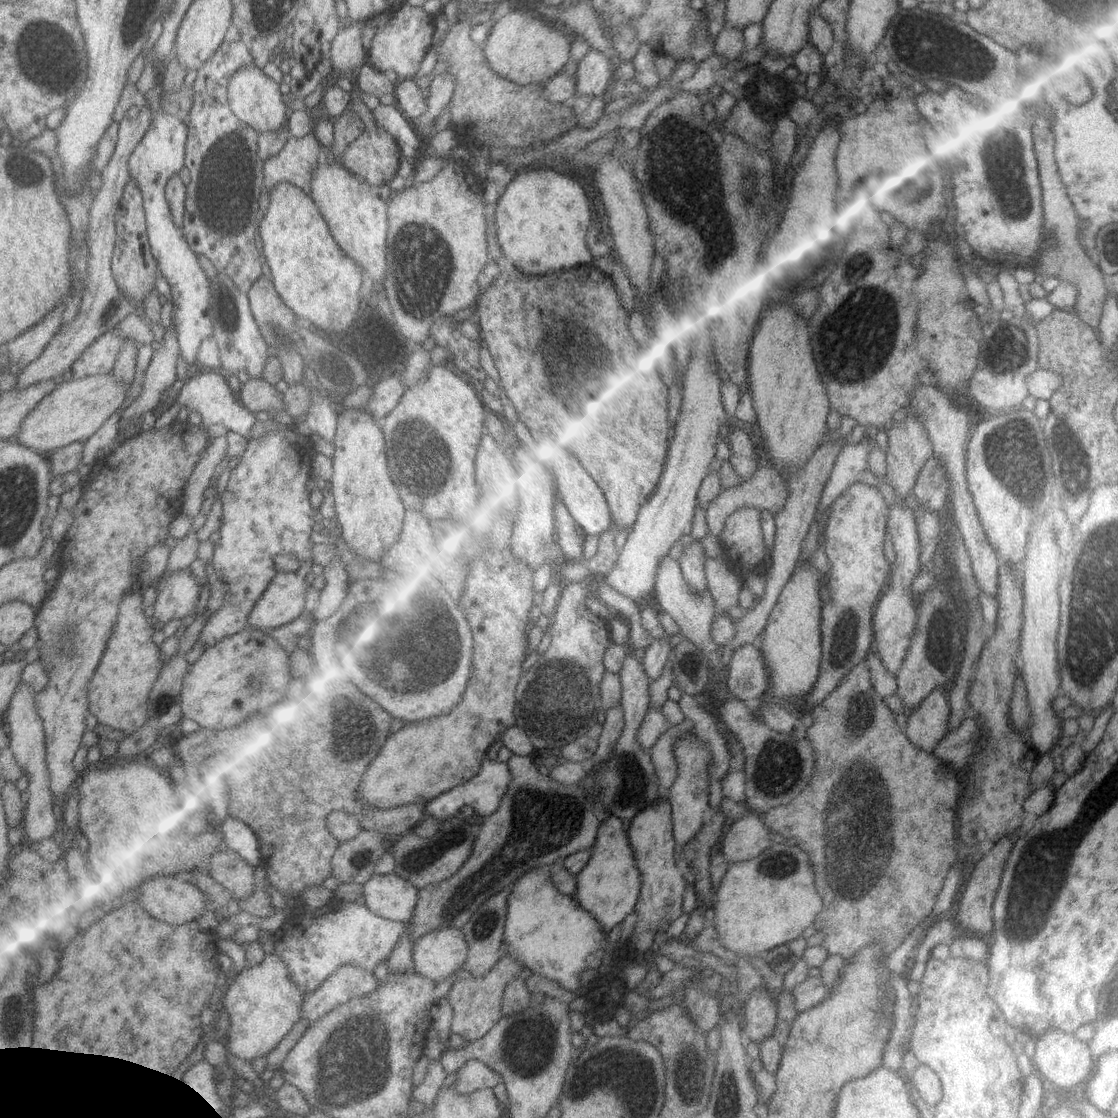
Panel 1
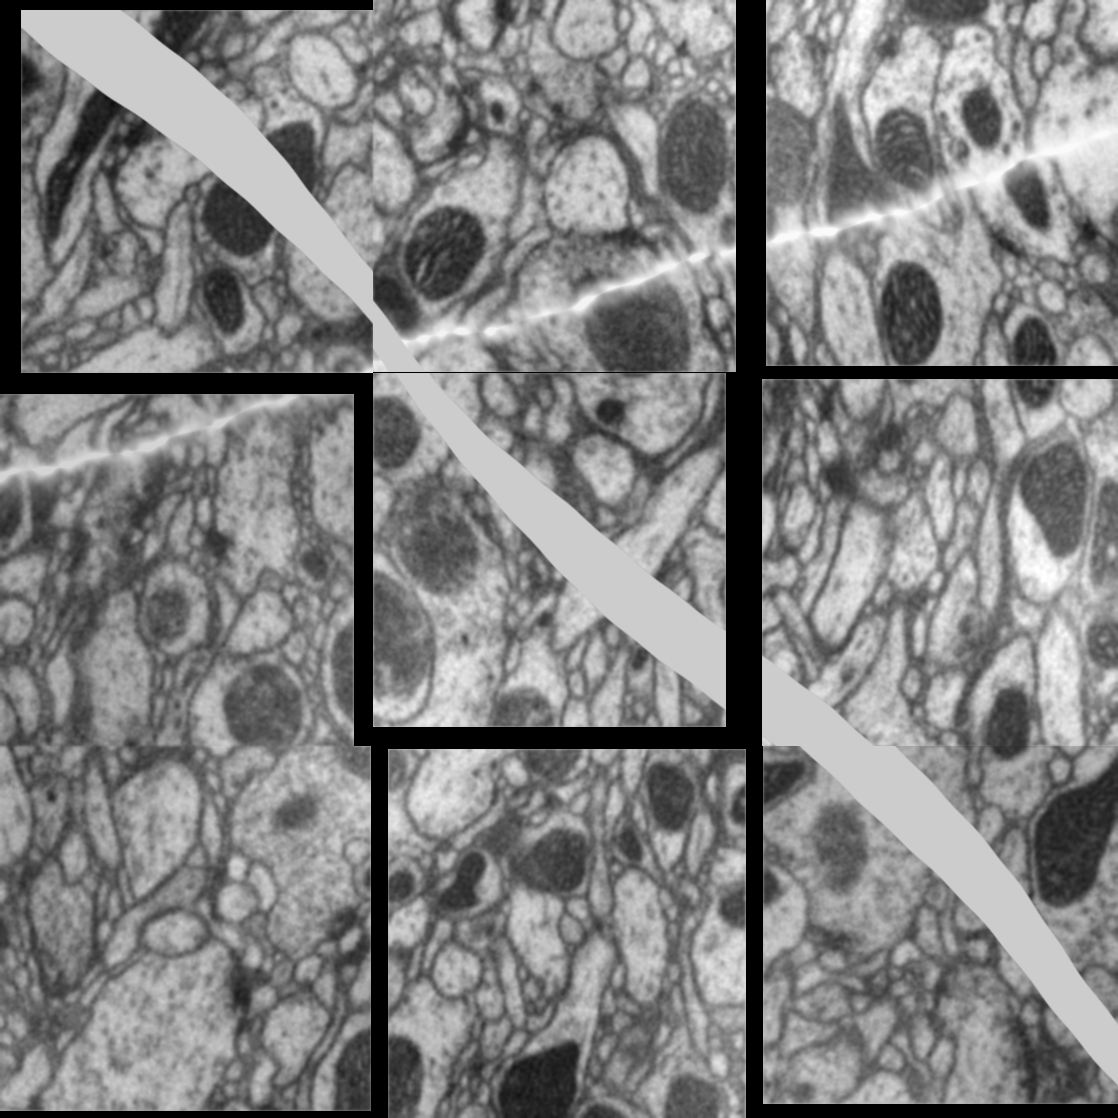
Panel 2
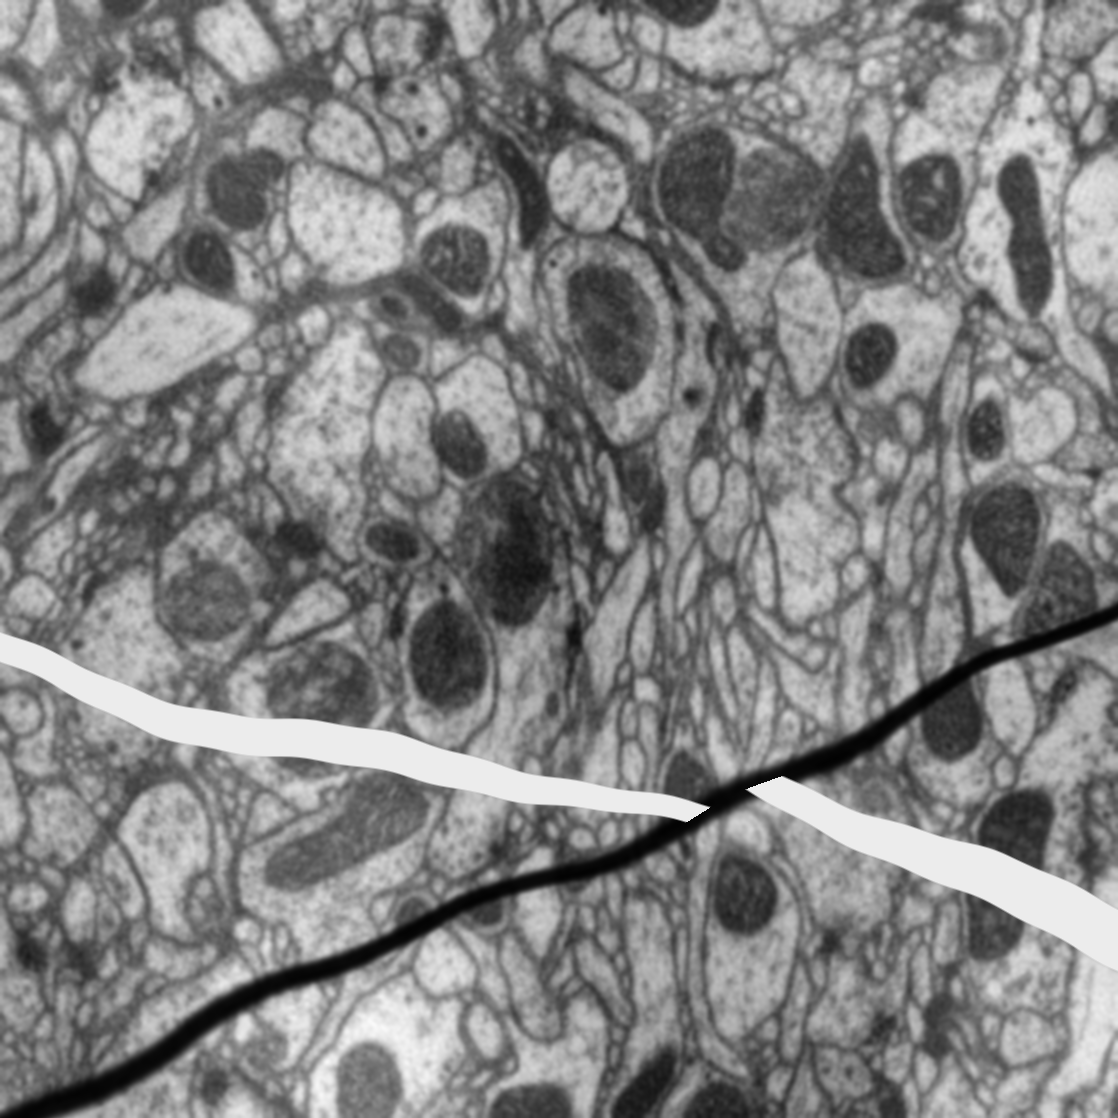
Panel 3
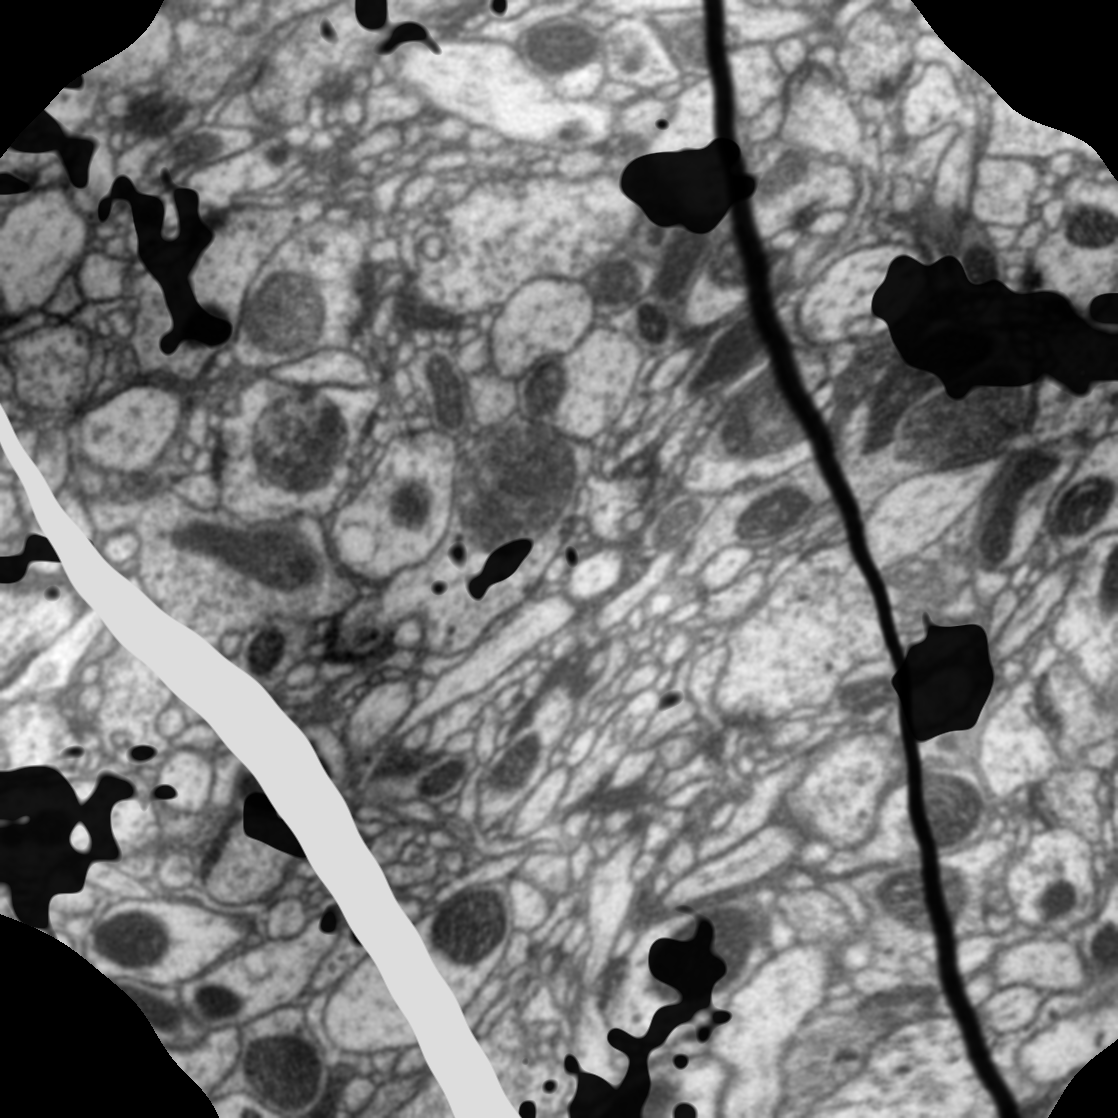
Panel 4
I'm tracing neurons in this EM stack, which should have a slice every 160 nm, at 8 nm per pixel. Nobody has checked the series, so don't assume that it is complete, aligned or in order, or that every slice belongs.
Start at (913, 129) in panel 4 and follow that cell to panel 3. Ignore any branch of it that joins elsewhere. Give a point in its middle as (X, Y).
(469, 12)

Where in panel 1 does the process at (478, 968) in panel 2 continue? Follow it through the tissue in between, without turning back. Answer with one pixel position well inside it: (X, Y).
(441, 954)

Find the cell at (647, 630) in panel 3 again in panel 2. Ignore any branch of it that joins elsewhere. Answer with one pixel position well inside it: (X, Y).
(594, 663)

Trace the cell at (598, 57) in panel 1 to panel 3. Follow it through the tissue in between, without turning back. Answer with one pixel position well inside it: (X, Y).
(645, 31)

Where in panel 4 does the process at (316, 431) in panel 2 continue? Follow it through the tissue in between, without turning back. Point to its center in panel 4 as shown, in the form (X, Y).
(551, 318)

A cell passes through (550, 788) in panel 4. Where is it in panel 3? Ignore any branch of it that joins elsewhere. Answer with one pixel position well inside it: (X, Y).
(718, 747)

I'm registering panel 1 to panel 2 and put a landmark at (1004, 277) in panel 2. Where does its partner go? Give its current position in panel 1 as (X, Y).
(980, 293)

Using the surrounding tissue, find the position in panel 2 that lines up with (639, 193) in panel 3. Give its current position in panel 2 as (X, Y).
(640, 177)

